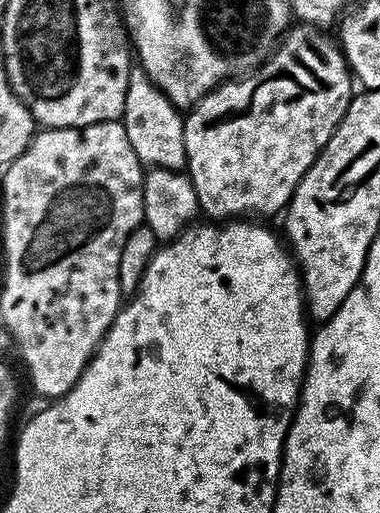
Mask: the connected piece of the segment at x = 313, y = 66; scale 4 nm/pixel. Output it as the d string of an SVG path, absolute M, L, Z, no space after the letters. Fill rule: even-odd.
M296 24L285 33L272 53L251 71L247 76L237 77L235 80L223 82L221 86L215 86L208 95L196 103L187 111L184 119L184 135L186 136L186 160L188 165L186 173L194 184L194 192L198 196L198 204L201 211L212 220L268 220L271 214L279 215L287 207L296 191L296 185L306 176L306 172L314 164L316 155L322 152L322 148L334 136L342 116L348 110L354 97L354 79L348 68L348 61L344 59L344 51L340 49L335 41L327 38L323 29L307 24Z

